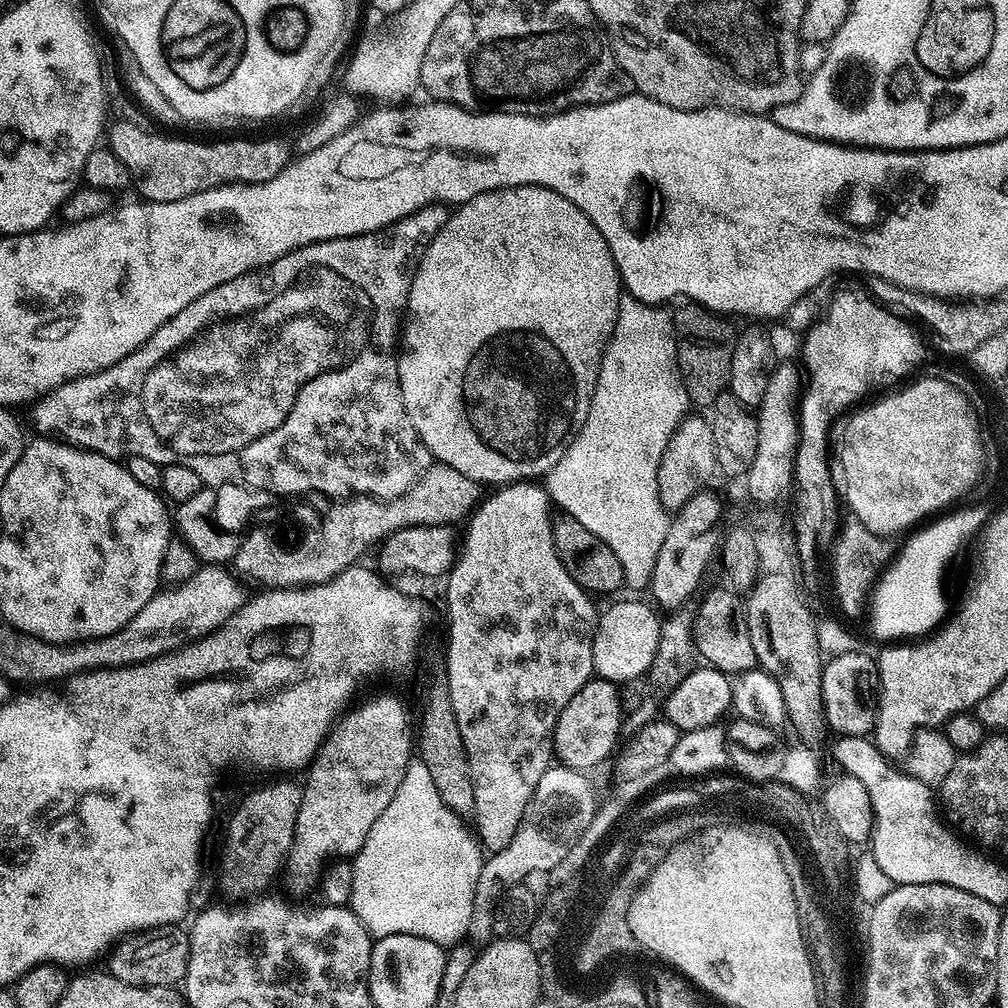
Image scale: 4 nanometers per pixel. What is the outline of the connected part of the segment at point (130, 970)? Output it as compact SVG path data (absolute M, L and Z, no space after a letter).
M183 927L145 928L123 937L111 949L106 968L114 978L134 986L176 986L186 974L189 954L188 933Z

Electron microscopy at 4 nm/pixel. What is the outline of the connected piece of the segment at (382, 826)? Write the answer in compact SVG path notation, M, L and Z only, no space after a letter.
M419 758L413 759L390 806L386 806L382 818L370 826L366 842L362 842L351 861L354 890L350 907L373 937L414 934L441 946L451 946L461 943L467 935L478 874L484 865L486 852L473 829L469 825L467 828L460 820L463 820L461 813L444 804L428 767Z

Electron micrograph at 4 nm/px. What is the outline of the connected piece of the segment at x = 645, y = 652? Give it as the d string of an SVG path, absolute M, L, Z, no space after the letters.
M620 600L599 615L594 638L593 673L615 684L632 681L649 670L660 637L661 619L653 605L640 600Z

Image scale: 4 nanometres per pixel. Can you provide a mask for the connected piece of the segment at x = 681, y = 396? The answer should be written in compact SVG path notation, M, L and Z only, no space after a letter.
M627 294L621 295L614 334L602 354L598 382L586 422L582 422L562 458L558 458L556 465L546 473L546 487L553 505L563 515L582 522L590 534L598 534L598 538L602 538L602 542L618 554L624 582L629 589L644 590L649 587L654 562L658 561L658 550L666 539L670 516L658 498L658 466L677 426L690 412L690 401L676 355L674 320L664 311L663 307L655 304L647 304Z

